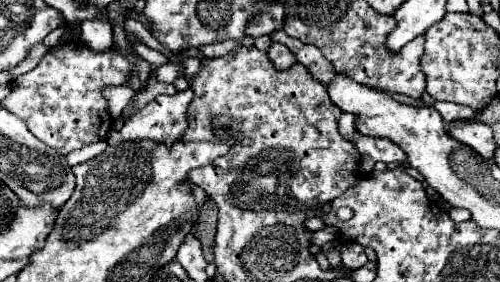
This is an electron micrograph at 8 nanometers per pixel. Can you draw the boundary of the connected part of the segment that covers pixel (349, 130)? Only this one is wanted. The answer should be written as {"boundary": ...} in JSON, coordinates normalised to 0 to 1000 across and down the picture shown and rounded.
{"boundary":[[[686,397],[678,411],[678,468],[686,475],[686,489],[694,489],[718,532],[718,546],[726,560],[734,553],[734,560],[746,560],[746,567],[762,567],[770,582],[814,574],[814,546],[790,504],[782,504],[774,489],[726,482],[706,447],[710,447],[710,418],[698,397]]]}

